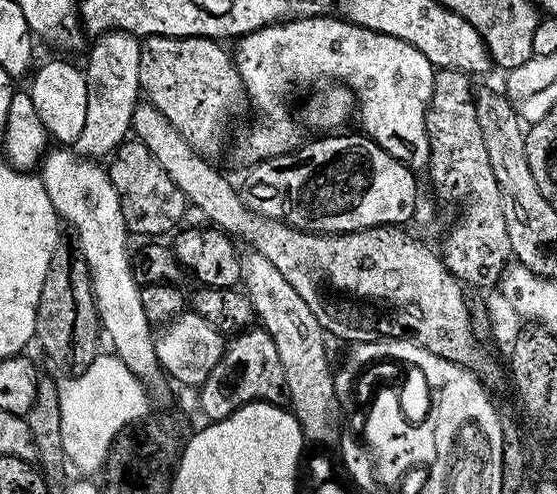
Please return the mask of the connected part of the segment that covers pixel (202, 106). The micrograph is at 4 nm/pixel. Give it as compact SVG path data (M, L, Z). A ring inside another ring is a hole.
M148 37L141 42L142 50L140 51L140 90L144 94L145 100L149 104L156 107L156 111L160 111L160 115L164 115L164 119L168 119L168 123L172 123L172 127L176 127L176 131L180 131L180 135L184 135L184 139L188 139L188 143L199 155L211 155L210 153L218 153L222 149L224 141L224 133L226 127L230 123L230 116L234 113L234 108L238 104L243 104L244 90L242 88L242 77L238 73L238 69L234 66L233 56L229 52L226 53L221 49L219 42L212 37Z

